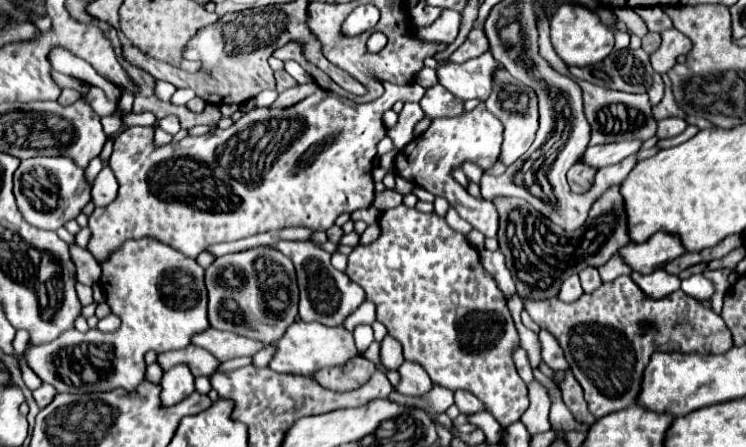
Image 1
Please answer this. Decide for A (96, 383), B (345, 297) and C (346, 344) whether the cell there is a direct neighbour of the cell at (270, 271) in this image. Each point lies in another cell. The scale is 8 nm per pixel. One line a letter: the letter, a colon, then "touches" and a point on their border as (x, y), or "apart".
A: touches (207, 297)
B: touches (297, 304)
C: touches (285, 330)

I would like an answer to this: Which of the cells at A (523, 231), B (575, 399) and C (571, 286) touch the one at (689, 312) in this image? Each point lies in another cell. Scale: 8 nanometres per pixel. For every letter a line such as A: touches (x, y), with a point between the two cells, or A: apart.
A: touches (540, 299)
B: touches (583, 394)
C: touches (569, 302)

